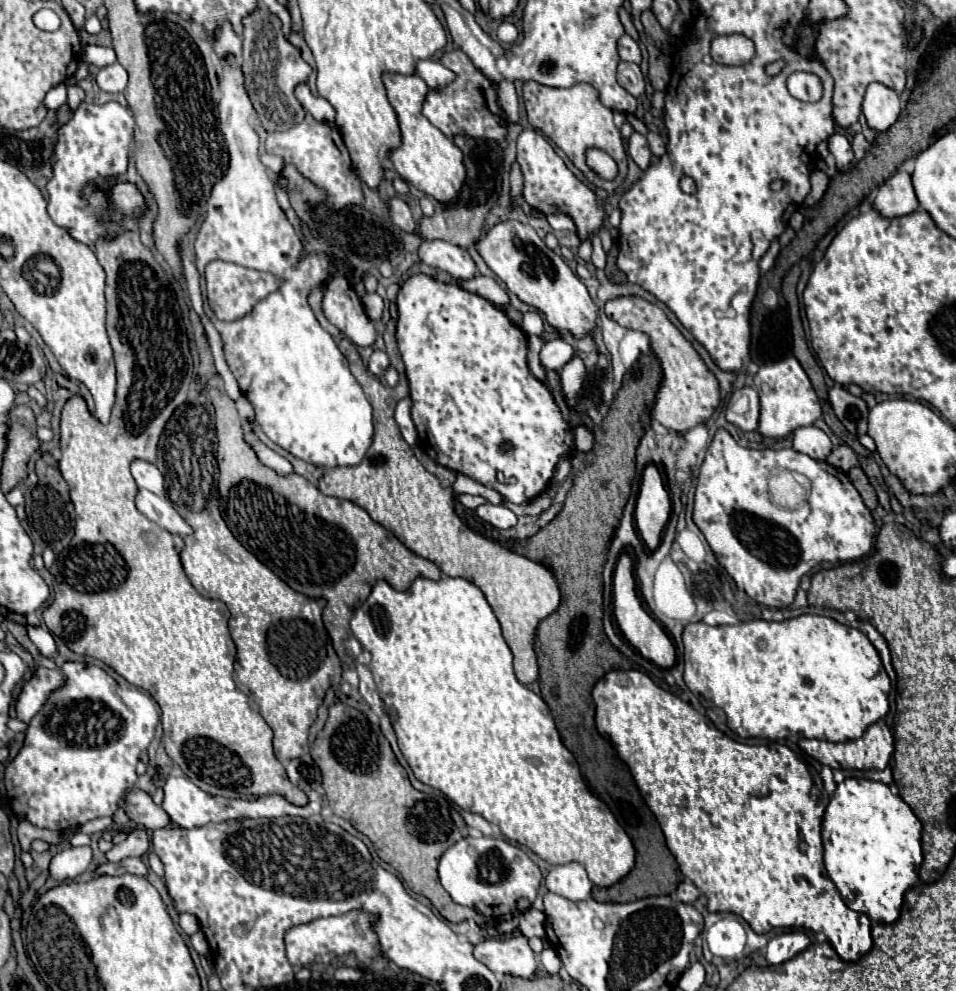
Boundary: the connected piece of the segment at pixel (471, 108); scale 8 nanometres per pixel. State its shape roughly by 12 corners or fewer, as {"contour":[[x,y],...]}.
{"contour":[[455,49],[457,73],[423,115],[447,137],[505,139],[495,83]]}

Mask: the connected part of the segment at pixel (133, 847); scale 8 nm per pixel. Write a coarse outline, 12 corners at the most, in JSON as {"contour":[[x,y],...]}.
{"contour":[[135,829],[105,853],[111,863],[141,857],[149,851],[149,835]]}

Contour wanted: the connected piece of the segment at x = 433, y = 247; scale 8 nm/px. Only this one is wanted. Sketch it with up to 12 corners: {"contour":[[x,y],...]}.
{"contour":[[423,241],[421,263],[455,279],[477,273],[471,255],[447,241]]}

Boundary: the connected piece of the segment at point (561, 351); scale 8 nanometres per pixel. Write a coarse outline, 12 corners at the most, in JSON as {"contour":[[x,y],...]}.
{"contour":[[563,339],[541,349],[545,371],[561,371],[573,349]]}

